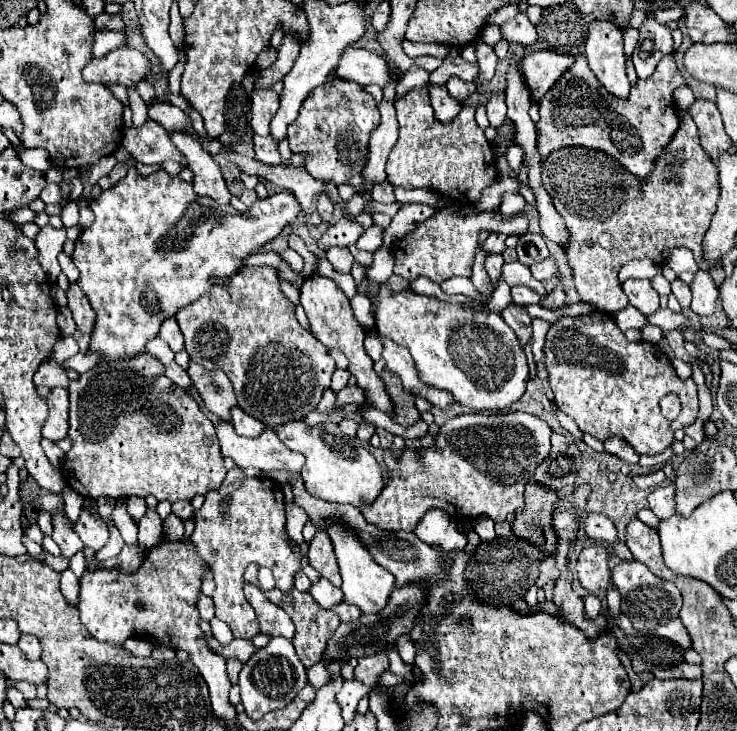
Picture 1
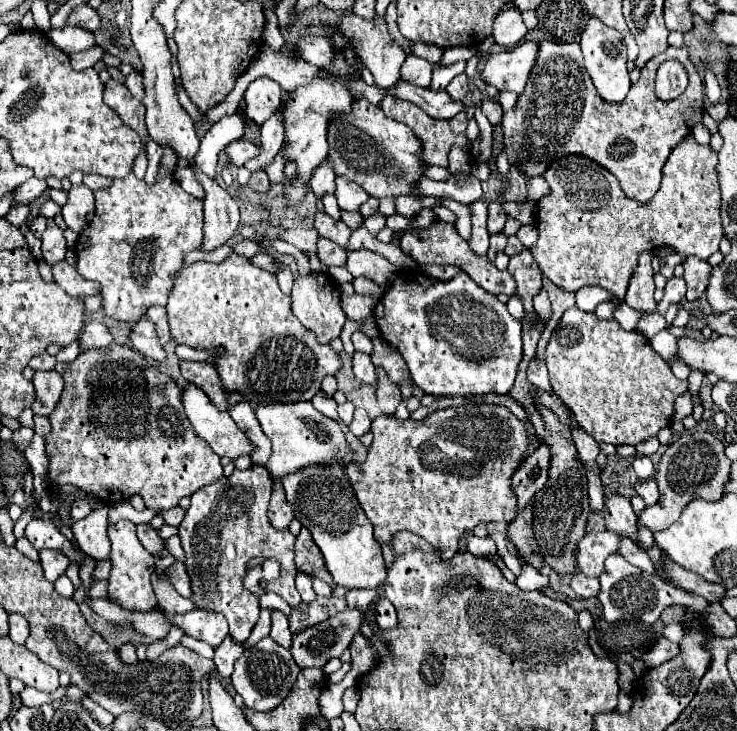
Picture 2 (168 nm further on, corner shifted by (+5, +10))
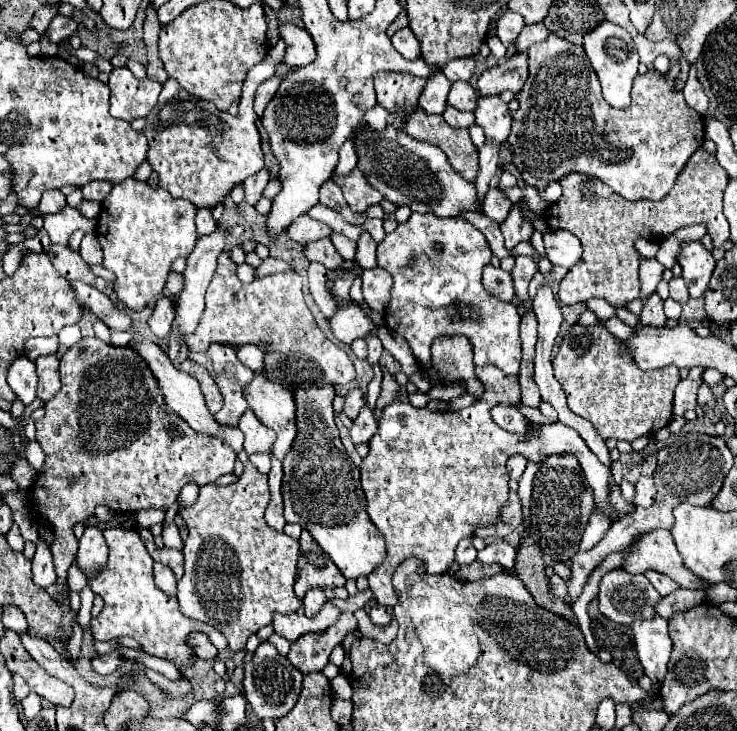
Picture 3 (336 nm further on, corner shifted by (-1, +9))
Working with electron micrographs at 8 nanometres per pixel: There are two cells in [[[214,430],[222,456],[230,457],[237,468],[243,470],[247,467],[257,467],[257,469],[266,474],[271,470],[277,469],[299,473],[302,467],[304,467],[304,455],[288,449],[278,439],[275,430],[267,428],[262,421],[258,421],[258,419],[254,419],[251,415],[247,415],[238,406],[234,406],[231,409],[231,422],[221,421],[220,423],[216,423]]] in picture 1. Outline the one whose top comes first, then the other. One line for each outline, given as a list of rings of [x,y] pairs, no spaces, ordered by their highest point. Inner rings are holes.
[[[234,406],[231,409],[231,425],[233,425],[238,435],[251,438],[259,437],[267,429],[267,426],[264,426],[262,421],[258,421],[258,419],[254,419],[251,415],[247,415],[238,406]]]
[[[221,421],[220,423],[215,424],[214,430],[216,438],[218,438],[219,449],[222,456],[230,457],[230,459],[236,464],[237,468],[243,470],[247,467],[257,467],[257,469],[266,474],[271,470],[277,469],[299,473],[300,470],[302,470],[302,467],[304,467],[304,455],[288,449],[288,447],[278,439],[275,430],[273,429],[265,429],[259,437],[244,437],[236,433],[231,422]]]

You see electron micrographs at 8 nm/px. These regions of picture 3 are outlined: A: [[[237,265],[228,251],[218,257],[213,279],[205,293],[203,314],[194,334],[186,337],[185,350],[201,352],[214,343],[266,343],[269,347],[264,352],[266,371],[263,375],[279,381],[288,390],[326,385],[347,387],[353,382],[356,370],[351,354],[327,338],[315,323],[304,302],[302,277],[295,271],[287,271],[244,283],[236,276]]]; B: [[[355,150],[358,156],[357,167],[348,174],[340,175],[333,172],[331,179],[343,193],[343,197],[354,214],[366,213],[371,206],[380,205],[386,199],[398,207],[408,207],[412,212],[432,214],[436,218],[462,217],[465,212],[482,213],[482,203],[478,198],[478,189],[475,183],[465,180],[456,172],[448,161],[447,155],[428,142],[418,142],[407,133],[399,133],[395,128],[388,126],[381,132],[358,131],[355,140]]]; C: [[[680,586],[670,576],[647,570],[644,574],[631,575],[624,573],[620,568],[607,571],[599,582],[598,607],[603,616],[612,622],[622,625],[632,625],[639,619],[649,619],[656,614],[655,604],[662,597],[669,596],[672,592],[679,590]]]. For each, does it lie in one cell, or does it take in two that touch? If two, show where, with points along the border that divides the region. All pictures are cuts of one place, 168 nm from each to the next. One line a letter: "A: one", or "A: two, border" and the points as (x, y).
A: one
B: two, border (357, 166), (369, 182), (384, 198)
C: two, border (644, 574), (652, 586), (662, 596)

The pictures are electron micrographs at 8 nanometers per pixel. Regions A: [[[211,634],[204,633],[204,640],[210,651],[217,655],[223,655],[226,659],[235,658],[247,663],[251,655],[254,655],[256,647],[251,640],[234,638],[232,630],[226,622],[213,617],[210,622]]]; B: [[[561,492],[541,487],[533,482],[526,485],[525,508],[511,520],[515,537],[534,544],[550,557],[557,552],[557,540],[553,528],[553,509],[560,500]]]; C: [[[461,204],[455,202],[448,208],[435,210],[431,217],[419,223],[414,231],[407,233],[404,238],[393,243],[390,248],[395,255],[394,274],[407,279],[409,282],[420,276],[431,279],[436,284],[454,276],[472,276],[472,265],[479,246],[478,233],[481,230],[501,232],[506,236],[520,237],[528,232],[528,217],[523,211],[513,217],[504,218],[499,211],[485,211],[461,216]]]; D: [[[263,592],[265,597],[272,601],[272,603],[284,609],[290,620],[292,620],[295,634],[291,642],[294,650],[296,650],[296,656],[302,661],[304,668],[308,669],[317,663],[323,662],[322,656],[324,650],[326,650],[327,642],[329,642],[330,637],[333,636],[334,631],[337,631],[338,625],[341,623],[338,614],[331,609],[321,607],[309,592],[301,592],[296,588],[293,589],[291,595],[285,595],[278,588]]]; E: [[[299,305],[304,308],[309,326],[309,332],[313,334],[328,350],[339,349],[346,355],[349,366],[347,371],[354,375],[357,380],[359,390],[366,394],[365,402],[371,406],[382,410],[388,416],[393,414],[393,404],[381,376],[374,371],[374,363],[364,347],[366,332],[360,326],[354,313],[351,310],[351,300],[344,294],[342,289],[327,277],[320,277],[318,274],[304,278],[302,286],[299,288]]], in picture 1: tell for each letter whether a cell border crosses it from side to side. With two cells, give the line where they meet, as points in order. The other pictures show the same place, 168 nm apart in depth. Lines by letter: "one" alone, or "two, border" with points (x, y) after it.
A: two, border (210, 635), (220, 643), (227, 643), (234, 638)
B: one
C: one
D: one
E: one

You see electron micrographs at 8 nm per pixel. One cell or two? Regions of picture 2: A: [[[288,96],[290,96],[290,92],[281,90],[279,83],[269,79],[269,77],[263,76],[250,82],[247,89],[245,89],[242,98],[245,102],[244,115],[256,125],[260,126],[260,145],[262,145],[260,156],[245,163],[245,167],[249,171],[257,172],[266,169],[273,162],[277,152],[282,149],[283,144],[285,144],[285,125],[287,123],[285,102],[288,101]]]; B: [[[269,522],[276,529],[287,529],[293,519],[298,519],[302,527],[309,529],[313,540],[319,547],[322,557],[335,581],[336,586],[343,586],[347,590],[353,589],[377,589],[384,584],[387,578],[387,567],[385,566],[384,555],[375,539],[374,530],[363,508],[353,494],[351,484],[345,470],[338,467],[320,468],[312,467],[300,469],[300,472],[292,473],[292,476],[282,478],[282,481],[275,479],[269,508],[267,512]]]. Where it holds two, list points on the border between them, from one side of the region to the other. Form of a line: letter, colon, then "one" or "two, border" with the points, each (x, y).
A: two, border (284, 92), (277, 107), (260, 126)
B: two, border (281, 481), (286, 499), (292, 505), (294, 518)

